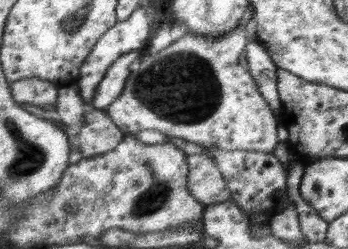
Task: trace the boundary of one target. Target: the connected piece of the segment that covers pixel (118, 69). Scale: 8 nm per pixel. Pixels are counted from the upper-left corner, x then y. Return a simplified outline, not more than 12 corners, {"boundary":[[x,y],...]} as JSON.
{"boundary":[[144,49],[121,55],[95,90],[92,105],[109,108],[122,95],[129,66]]}

